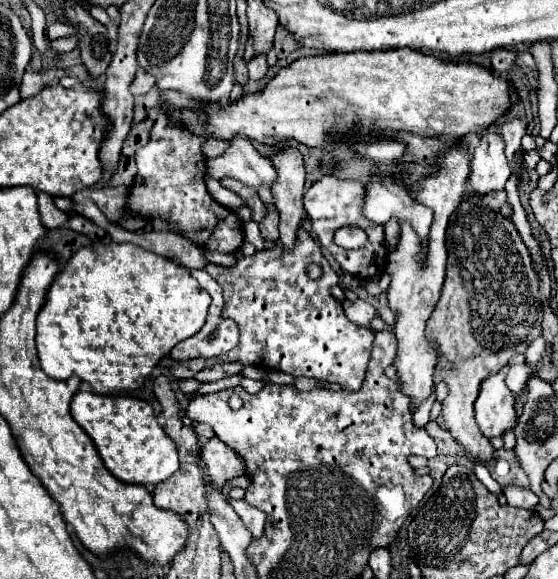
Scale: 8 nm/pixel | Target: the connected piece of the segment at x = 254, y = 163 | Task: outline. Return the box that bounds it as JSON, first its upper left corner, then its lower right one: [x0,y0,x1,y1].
[207,135,275,189]

